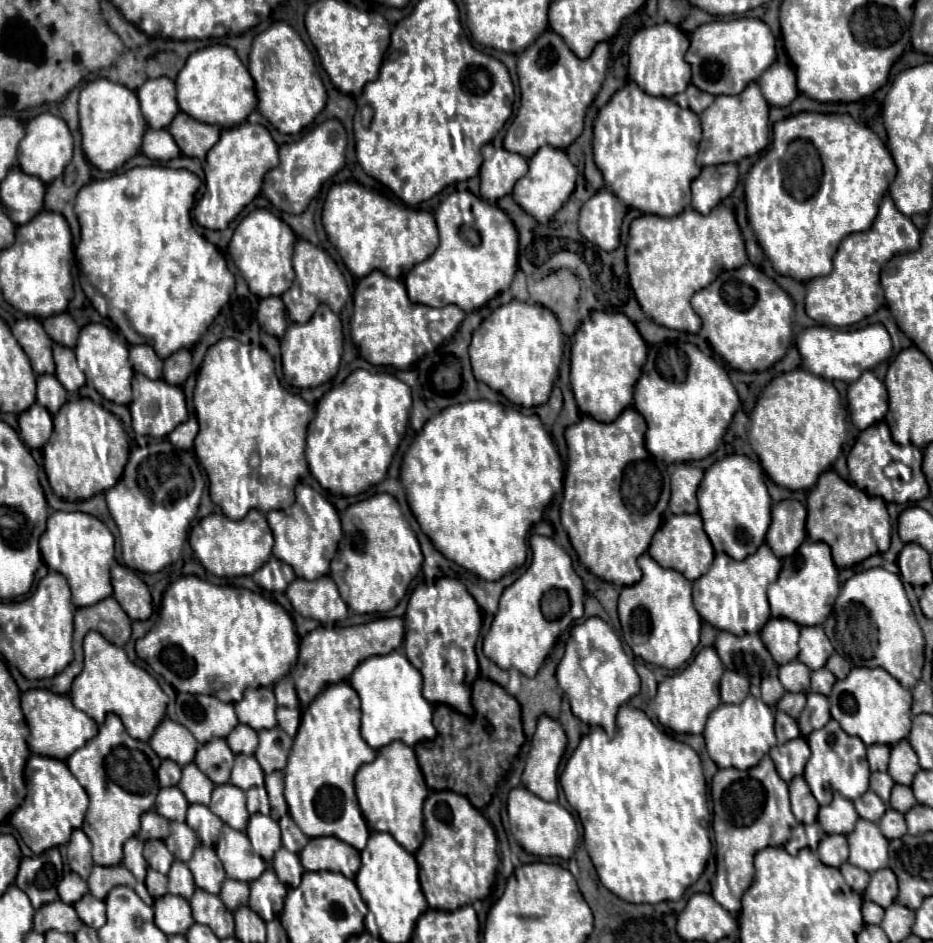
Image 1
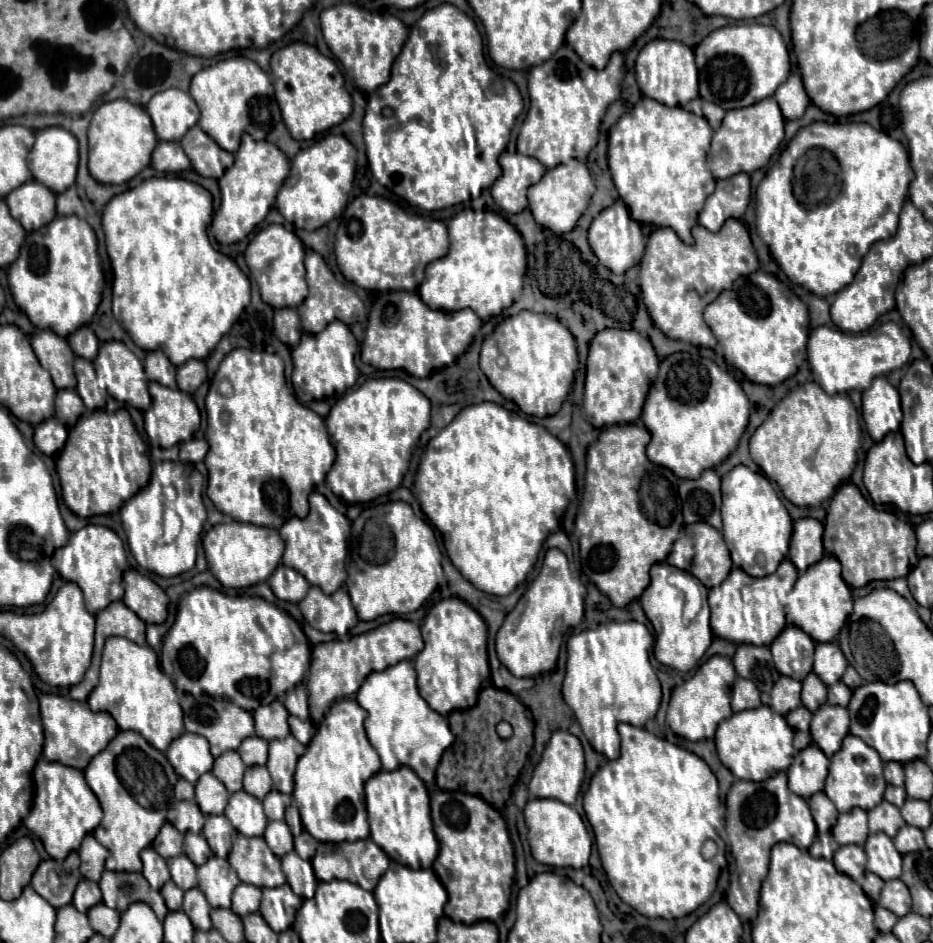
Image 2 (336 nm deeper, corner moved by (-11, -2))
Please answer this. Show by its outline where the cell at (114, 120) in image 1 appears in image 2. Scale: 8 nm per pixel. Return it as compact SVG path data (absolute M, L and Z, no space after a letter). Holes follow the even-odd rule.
M128 100L106 102L94 112L88 128L88 170L100 184L130 182L150 164L150 154L156 142L152 120L142 106L136 106Z

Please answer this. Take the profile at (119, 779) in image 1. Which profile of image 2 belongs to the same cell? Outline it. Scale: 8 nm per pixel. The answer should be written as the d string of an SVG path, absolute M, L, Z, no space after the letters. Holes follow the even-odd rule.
M118 732L118 736L92 758L88 768L84 770L86 782L100 800L104 818L100 826L94 830L96 840L110 852L106 858L106 868L116 872L140 872L142 860L140 852L152 844L156 834L160 832L162 824L166 822L166 812L172 796L172 786L164 774L164 768L160 766L162 754L152 748L138 732ZM120 760L124 760L126 772L120 774ZM126 776L126 784L124 784ZM130 780L136 780L134 784L142 786L138 794L130 792Z

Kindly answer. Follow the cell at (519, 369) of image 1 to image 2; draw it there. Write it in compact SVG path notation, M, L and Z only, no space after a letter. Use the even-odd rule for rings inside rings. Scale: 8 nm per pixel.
M522 310L506 318L496 330L486 336L480 352L480 368L490 384L506 398L512 400L524 414L552 416L566 400L579 360L576 340L570 330L550 314L536 314Z

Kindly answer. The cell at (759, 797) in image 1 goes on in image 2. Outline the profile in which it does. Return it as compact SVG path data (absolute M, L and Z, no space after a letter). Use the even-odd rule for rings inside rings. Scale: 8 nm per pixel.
M778 772L766 782L736 780L728 790L726 810L726 830L730 832L726 856L730 886L725 899L744 922L752 922L759 911L760 888L768 874L772 846L792 842L800 850L808 850L816 838L816 824L807 800L788 790L786 772Z

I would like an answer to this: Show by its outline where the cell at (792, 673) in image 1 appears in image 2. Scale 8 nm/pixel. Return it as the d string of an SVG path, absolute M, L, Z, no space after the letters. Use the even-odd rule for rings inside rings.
M810 672L802 682L802 704L810 712L816 712L822 704L826 704L826 684L814 672Z

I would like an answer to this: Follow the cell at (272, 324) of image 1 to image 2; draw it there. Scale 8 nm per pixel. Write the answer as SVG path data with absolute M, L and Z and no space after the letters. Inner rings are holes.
M280 308L274 312L274 334L280 342L294 348L302 336L300 318L294 308Z

